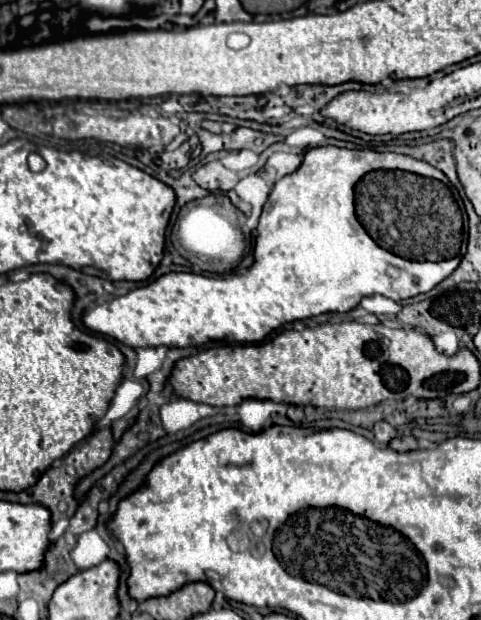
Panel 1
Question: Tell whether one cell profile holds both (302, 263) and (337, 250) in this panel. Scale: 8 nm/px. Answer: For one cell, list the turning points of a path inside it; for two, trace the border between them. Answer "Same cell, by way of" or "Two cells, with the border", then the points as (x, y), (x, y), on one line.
Same cell, by way of (319, 253)

